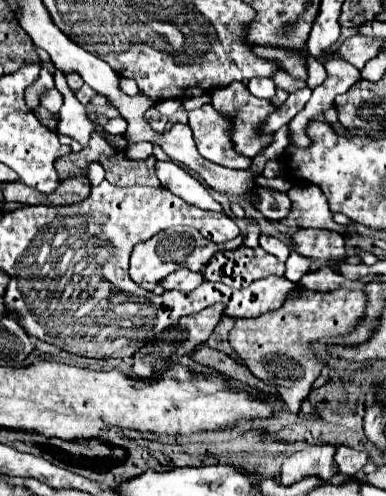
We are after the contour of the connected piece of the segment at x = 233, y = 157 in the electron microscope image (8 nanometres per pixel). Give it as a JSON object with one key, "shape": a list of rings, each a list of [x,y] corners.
{"shape":[[[212,105],[191,111],[188,124],[199,153],[207,159],[229,169],[247,169],[251,165],[251,159],[233,151],[233,143],[229,139],[231,123],[223,115],[217,115]]]}

